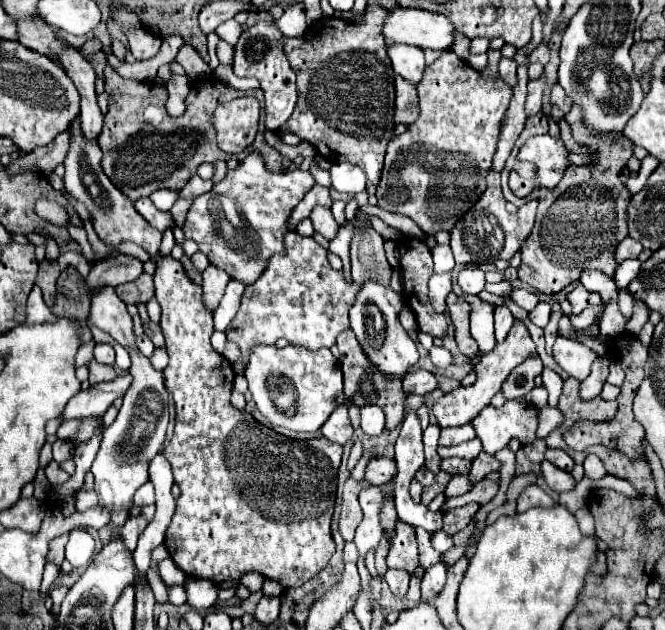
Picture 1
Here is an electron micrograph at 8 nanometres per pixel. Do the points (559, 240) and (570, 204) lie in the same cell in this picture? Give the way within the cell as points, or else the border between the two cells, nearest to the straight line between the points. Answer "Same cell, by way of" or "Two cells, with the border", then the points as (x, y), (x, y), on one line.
Same cell, by way of (564, 222)

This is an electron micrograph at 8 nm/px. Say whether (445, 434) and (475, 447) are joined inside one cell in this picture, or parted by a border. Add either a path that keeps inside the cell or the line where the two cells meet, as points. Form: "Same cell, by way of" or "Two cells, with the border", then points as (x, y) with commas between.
Two cells, with the border (439, 447), (449, 448), (451, 446), (457, 446), (457, 444), (463, 444), (463, 442), (467, 442), (467, 440), (473, 440), (473, 438), (477, 436)

